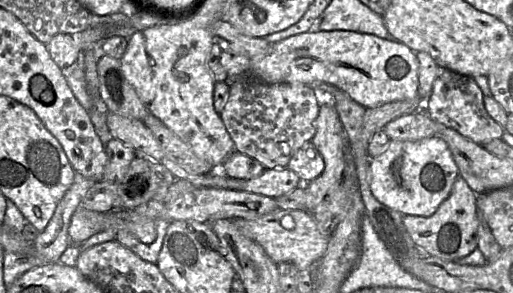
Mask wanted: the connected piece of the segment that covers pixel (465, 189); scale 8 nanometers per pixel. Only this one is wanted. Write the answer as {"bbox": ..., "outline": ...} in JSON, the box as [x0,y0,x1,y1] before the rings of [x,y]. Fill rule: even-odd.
{"bbox":[403,175,479,260],"outline":[[[458,175],[449,196],[433,215],[429,217],[404,215],[403,224],[415,244],[430,255],[442,260],[458,260],[477,249],[479,221],[476,198],[477,194]]]}

